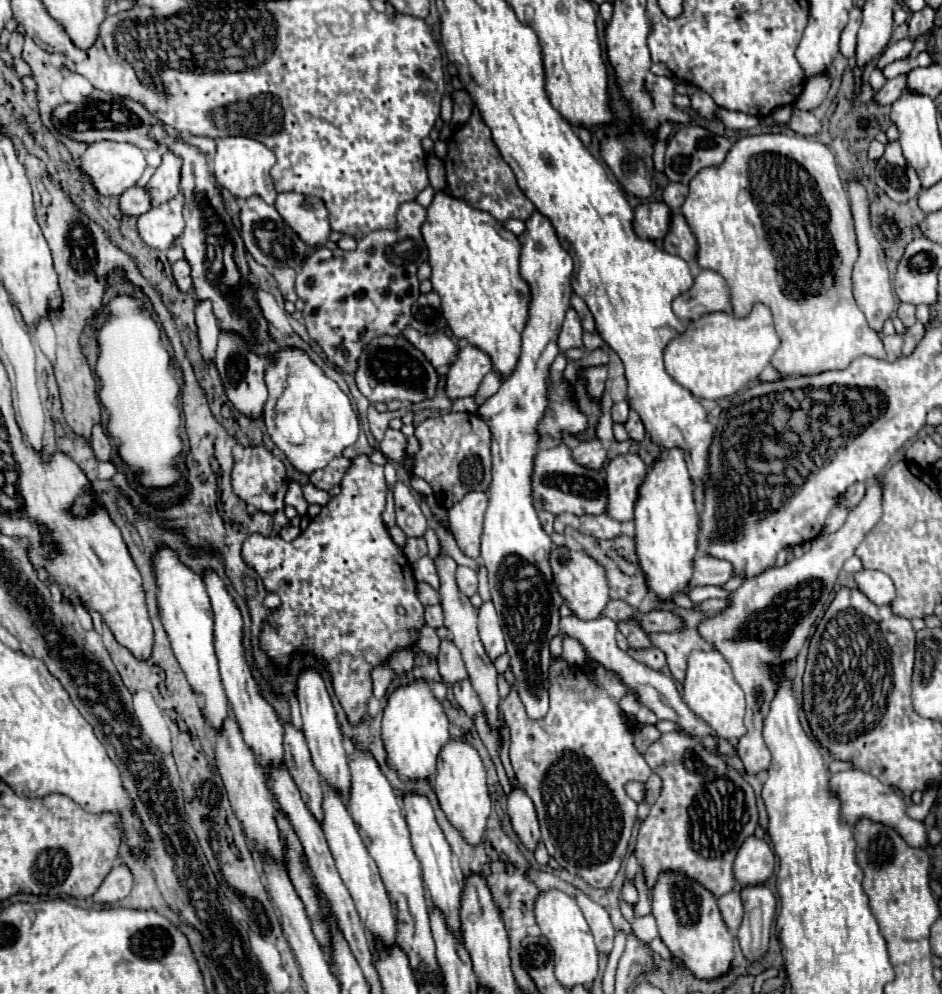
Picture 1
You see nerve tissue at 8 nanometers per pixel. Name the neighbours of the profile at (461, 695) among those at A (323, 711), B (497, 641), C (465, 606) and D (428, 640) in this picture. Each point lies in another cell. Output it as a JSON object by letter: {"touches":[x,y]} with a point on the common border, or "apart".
{"A":"apart","B":"apart","C":{"touches":[475,691]},"D":"apart"}

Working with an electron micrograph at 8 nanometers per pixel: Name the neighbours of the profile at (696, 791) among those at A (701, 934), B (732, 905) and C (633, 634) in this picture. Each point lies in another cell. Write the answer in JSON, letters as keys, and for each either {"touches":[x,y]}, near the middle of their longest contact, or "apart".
{"A":{"touches":[690,877]},"B":{"touches":[728,892]},"C":"apart"}

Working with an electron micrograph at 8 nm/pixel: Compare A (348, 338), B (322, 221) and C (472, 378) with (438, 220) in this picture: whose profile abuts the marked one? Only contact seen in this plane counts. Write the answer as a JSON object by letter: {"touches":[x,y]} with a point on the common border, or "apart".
{"A":{"touches":[423,237]},"B":"apart","C":{"touches":[482,351]}}

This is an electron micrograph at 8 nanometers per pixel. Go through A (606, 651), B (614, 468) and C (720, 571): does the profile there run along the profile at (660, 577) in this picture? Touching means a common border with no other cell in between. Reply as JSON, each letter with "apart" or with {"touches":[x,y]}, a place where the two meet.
{"A":"apart","B":{"touches":[638,493]},"C":{"touches":[693,569]}}

